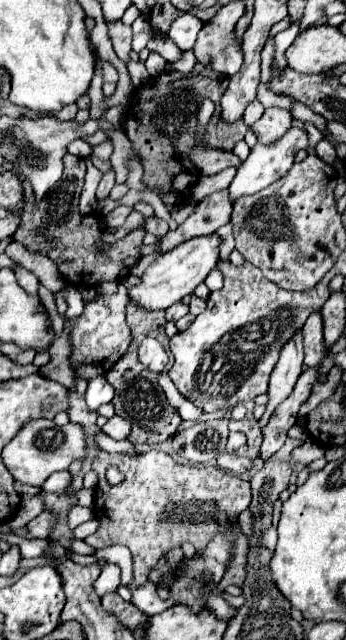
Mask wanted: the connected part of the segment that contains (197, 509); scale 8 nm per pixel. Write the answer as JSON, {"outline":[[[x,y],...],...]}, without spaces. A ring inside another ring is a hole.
{"outline":[[[150,450],[144,454],[110,454],[100,452],[94,458],[92,470],[98,474],[96,498],[94,498],[95,517],[100,526],[92,536],[86,538],[86,544],[92,548],[108,548],[114,544],[124,544],[130,548],[134,558],[134,578],[128,584],[130,592],[136,592],[138,586],[148,582],[148,574],[156,568],[158,560],[168,554],[168,550],[182,546],[186,542],[196,546],[196,552],[202,554],[208,542],[220,532],[234,532],[234,554],[226,568],[224,578],[218,584],[222,592],[228,584],[242,586],[244,582],[244,564],[249,542],[238,526],[238,516],[250,504],[252,492],[250,482],[232,474],[224,474],[218,468],[190,468],[178,464],[166,452]],[[114,466],[124,472],[124,482],[112,486],[106,480],[106,470]]]}

